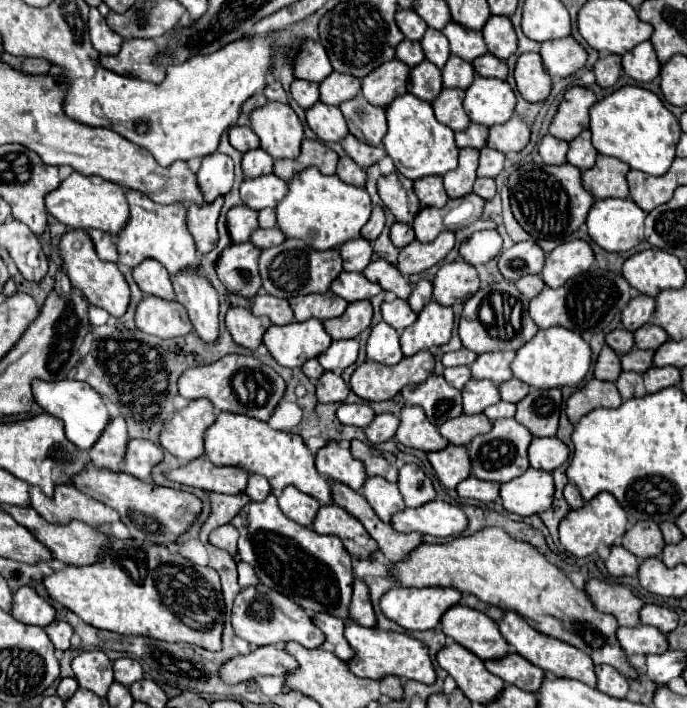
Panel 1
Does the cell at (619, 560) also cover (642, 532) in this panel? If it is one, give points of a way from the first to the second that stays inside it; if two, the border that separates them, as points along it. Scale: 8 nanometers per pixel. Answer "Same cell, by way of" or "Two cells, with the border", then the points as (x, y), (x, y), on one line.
Two cells, with the border (620, 542), (640, 562)

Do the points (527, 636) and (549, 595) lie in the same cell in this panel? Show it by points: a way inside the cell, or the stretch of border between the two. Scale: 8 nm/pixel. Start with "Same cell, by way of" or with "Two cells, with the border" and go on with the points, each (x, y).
Two cells, with the border (505, 611), (515, 612), (538, 630), (538, 632), (558, 640), (563, 640), (579, 648), (582, 652), (586, 652), (595, 665)

